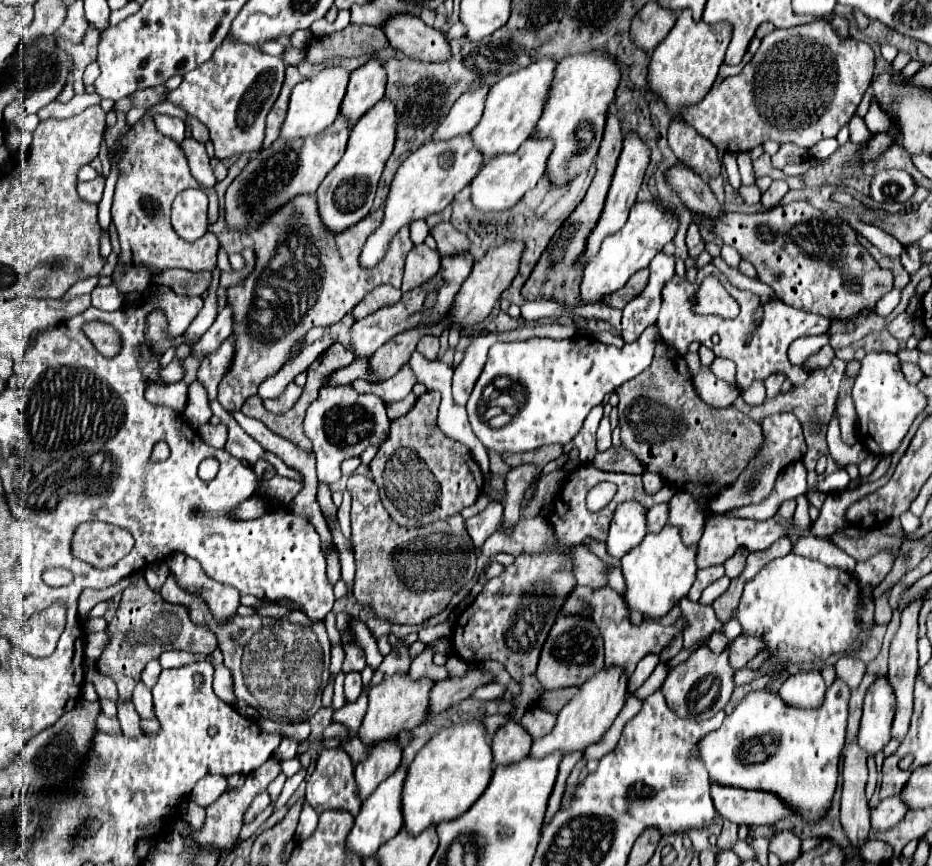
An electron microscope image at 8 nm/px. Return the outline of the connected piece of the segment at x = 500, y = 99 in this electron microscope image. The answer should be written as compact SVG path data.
M542 58L536 64L530 64L528 68L522 68L516 74L502 78L498 84L490 88L484 106L484 116L480 118L480 124L476 124L476 128L470 132L472 142L476 142L476 148L484 156L484 162L488 162L498 154L516 152L520 144L530 136L530 132L536 126L536 120L542 114L542 106L548 96L554 66L556 62L552 58Z

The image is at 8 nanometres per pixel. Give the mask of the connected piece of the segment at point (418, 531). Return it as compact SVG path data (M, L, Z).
M354 474L348 478L348 482L348 490L352 494L352 542L356 558L354 598L362 604L368 604L376 612L376 616L386 622L412 626L424 624L428 618L440 614L448 606L452 596L468 586L476 574L478 552L466 532L464 518L456 514L444 522L434 522L424 528L402 528L384 510L372 478Z

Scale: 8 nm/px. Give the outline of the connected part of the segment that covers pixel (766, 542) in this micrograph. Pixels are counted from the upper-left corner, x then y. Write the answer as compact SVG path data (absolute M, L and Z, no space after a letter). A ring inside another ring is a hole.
M716 516L712 518L706 528L704 528L704 536L698 542L698 554L696 554L696 564L698 568L708 568L708 566L716 566L716 564L724 564L738 546L746 546L750 552L758 550L758 548L768 548L772 542L776 542L780 536L790 536L792 540L798 538L796 532L792 532L790 528L786 528L784 524L776 522L776 520L748 520L748 518L732 518L732 516Z

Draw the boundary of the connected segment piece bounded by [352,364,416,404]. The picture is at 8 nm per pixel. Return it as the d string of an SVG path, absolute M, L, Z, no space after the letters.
M404 364L402 370L396 376L392 376L392 378L388 378L384 382L372 384L372 382L364 382L364 380L354 380L352 388L356 388L356 392L376 394L376 396L380 396L380 400L384 400L386 404L390 404L390 402L406 398L408 392L412 392L414 384L416 384L414 372L410 370L408 364Z

